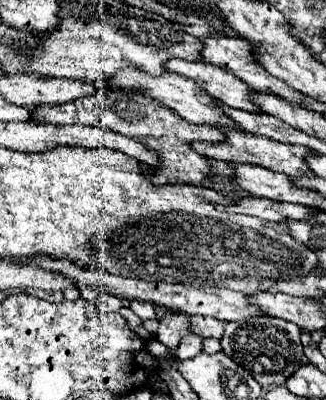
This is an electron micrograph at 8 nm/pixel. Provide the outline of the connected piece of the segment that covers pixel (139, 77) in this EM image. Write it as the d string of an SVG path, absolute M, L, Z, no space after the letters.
M121 69L121 73L117 73L117 77L111 77L111 85L115 89L137 89L141 87L147 95L151 95L153 99L165 103L169 109L173 109L177 115L181 115L183 119L187 119L189 123L201 123L201 125L225 125L225 127L235 127L235 121L229 119L217 105L217 101L205 91L201 89L201 85L197 85L195 81L181 77L181 75L173 75L173 73L165 73L161 77L149 77L145 71L141 69Z

